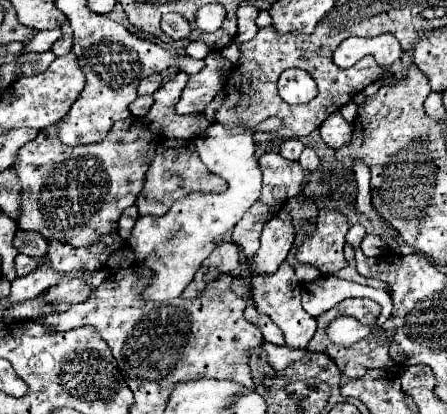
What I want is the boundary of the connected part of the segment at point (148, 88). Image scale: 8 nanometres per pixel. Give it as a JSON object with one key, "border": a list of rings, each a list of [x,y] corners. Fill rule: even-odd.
{"border":[[[152,74],[148,78],[144,78],[138,86],[138,96],[146,96],[146,94],[154,94],[162,84],[162,76],[160,74]]]}

